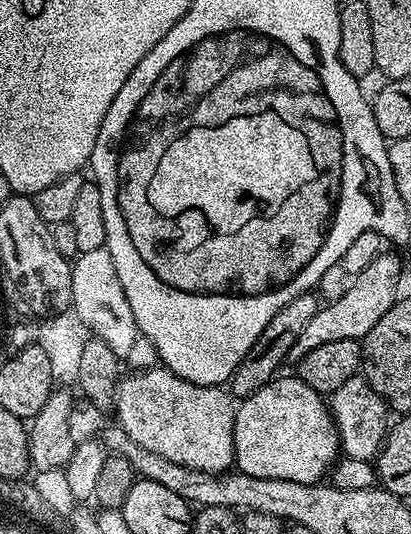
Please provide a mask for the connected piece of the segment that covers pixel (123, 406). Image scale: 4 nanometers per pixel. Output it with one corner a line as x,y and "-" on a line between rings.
163,365
149,367
146,371
137,371
121,378
116,389
114,412
118,425
130,437
130,441
138,441
142,449
151,449
169,461
178,461
178,465
186,465
190,469
198,469
209,473
224,473
233,466
234,453
234,421
236,407
231,394
223,386
203,387
194,385
182,377
175,375

